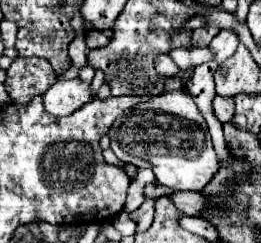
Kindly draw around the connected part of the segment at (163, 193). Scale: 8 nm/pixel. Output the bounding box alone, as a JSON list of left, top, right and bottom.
[144,183,174,201]

